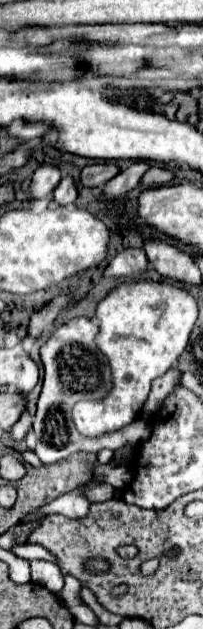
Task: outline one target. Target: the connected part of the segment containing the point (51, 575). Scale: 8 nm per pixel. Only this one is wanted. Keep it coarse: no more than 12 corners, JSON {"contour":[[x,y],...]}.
{"contour":[[30,559],[34,583],[58,593],[64,579],[52,561]]}

